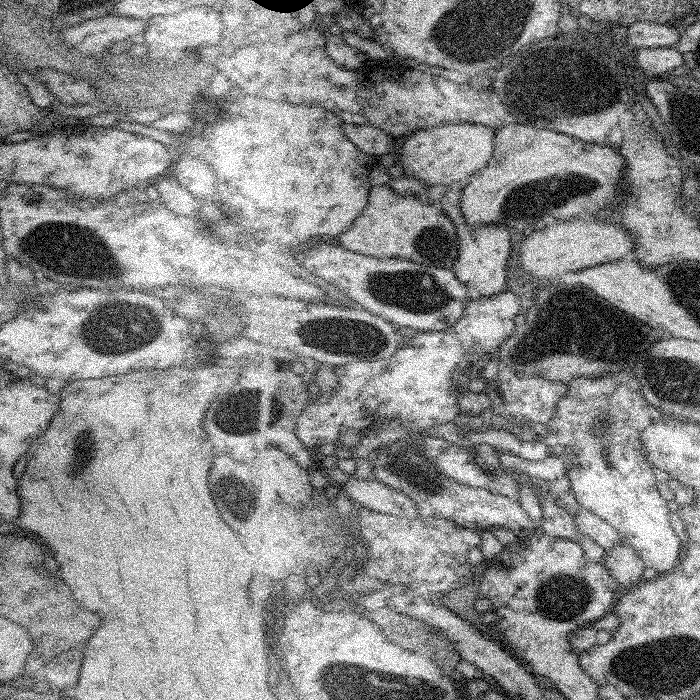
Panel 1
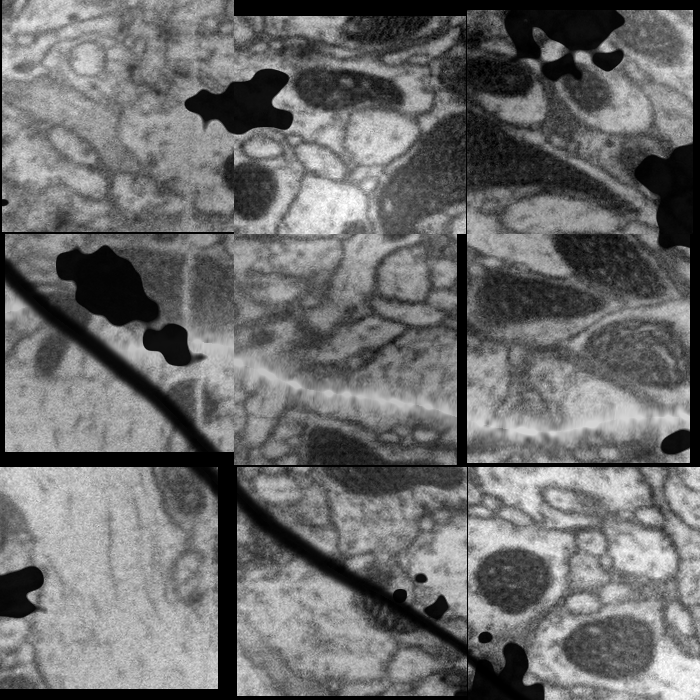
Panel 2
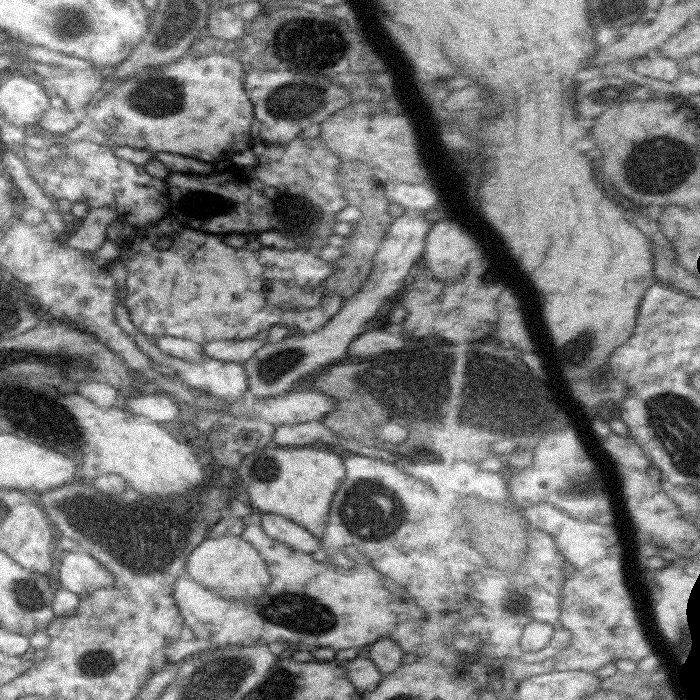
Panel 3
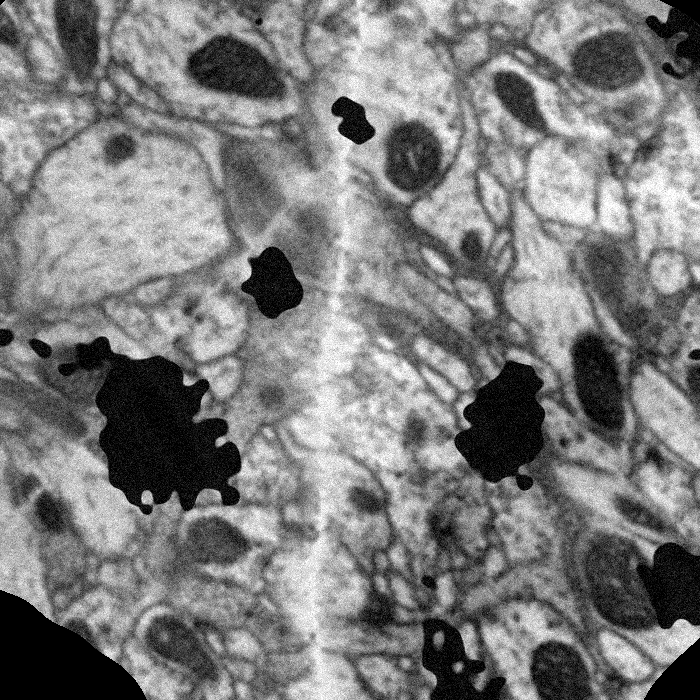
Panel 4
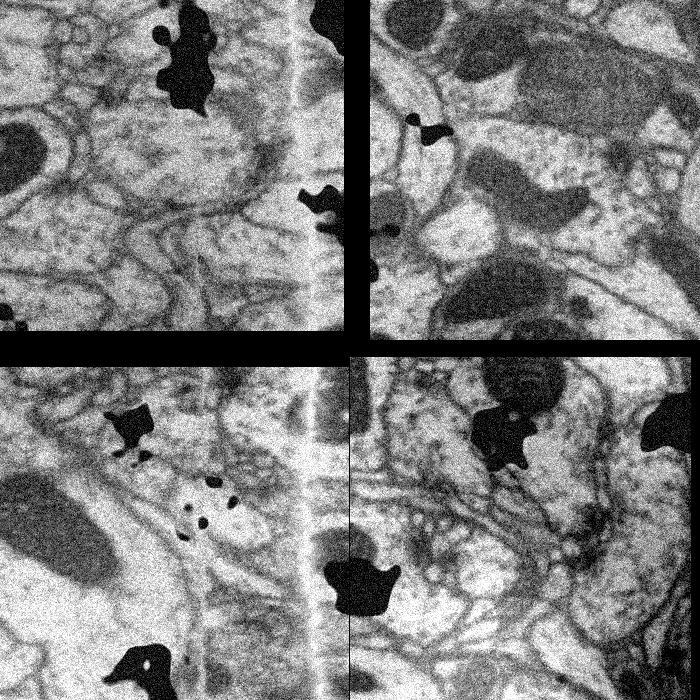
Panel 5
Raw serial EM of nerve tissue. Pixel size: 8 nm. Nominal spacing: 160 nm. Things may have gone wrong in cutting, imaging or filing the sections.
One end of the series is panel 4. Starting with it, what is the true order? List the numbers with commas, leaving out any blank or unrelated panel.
4, 3, 2, 1, 5

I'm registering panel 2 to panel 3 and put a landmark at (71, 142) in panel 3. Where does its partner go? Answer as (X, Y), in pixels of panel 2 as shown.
(594, 524)

